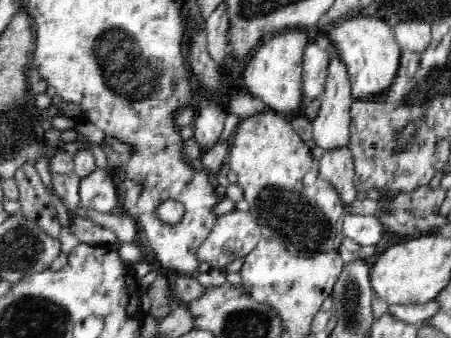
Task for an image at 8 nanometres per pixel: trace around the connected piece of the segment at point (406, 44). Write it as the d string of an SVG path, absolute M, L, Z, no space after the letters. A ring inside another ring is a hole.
M398 22L393 33L402 52L424 52L432 38L431 25L427 22Z

